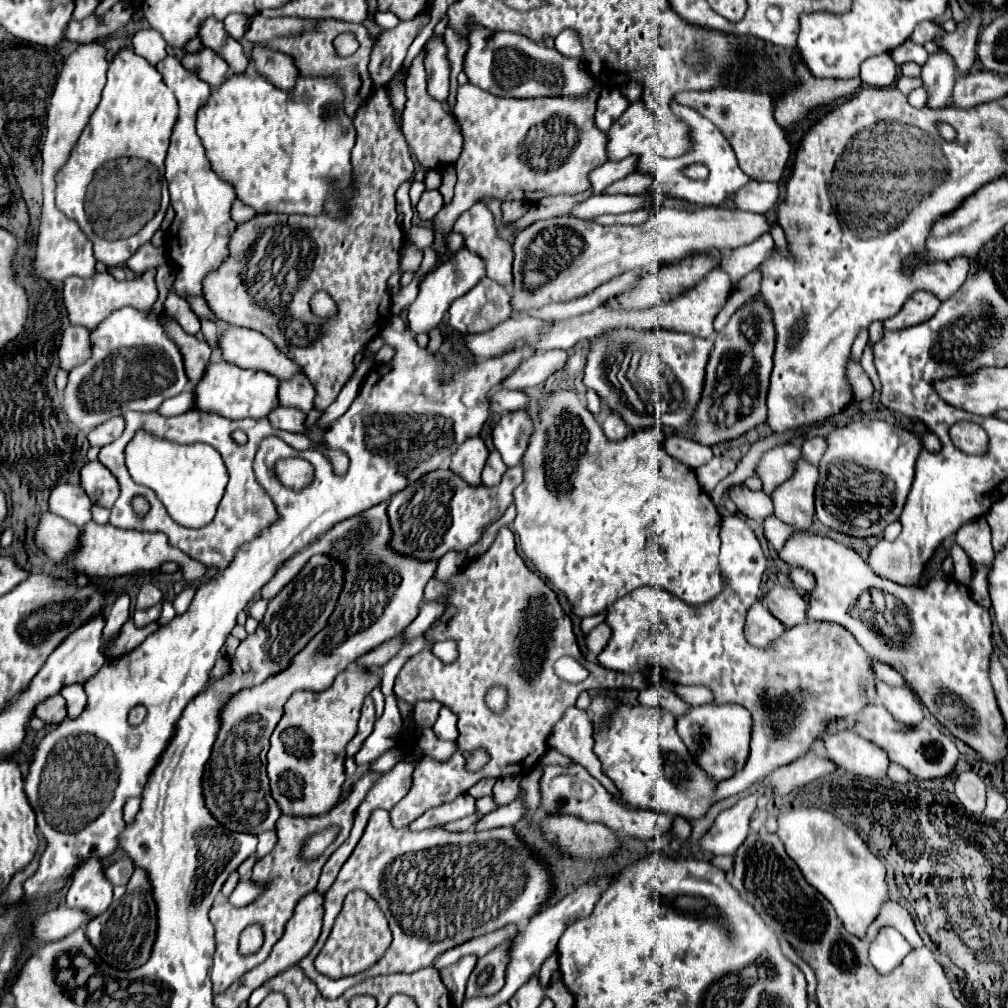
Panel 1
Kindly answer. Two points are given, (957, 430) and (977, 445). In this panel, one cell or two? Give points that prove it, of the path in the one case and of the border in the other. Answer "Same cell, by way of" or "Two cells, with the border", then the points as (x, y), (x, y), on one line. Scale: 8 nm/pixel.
Same cell, by way of (969, 435)

